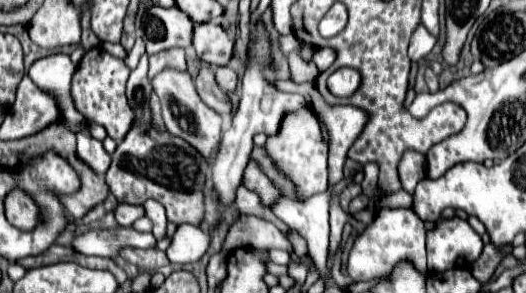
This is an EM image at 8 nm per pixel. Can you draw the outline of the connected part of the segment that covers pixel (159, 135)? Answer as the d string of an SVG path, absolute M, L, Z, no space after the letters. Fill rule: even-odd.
M146 66L144 76L140 76L140 70L132 70L128 84L126 84L126 96L128 104L132 106L136 114L136 122L132 132L112 154L112 166L106 172L106 184L110 186L110 192L116 194L118 202L128 204L144 204L148 198L154 198L164 204L168 220L176 224L200 224L204 204L202 204L202 186L206 180L204 168L208 168L208 162L192 148L186 146L182 138L176 138L168 132L156 132L150 128L150 114L148 114L148 98L150 98L150 80L146 78ZM136 134L136 138L132 138ZM142 136L142 138L138 138ZM134 142L134 146L132 146Z

